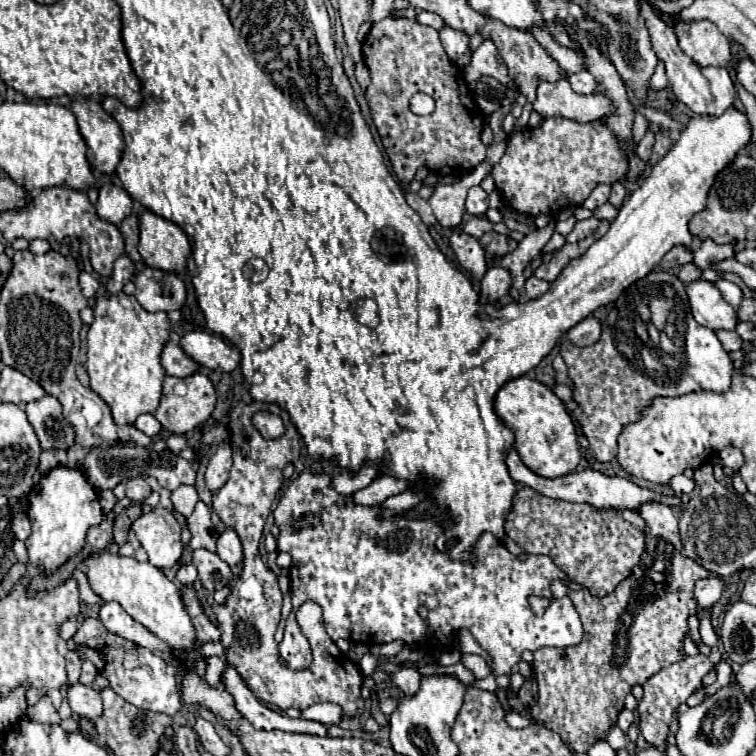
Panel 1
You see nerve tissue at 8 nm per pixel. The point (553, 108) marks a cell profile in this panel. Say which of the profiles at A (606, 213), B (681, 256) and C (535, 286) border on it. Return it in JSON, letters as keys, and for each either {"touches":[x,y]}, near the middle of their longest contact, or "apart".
{"A":"apart","B":"apart","C":"apart"}

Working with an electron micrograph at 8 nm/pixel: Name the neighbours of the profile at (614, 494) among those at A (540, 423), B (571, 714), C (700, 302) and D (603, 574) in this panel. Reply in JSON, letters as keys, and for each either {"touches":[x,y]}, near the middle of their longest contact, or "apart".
{"A":{"touches":[534,471]},"B":{"touches":[658,501]},"C":"apart","D":{"touches":[574,501]}}

